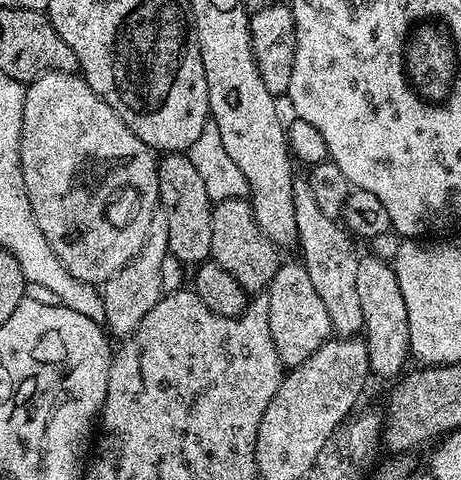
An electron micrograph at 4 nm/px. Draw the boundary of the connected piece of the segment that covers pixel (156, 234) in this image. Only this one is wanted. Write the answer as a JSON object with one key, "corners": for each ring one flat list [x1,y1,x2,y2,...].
{"corners":[[162,211,152,215,146,238,138,250,138,254,118,274,114,274,102,285,100,297,106,306,106,328,113,337,126,338,154,310,164,292,162,286,162,262,169,256,168,231,166,230,166,214]]}

